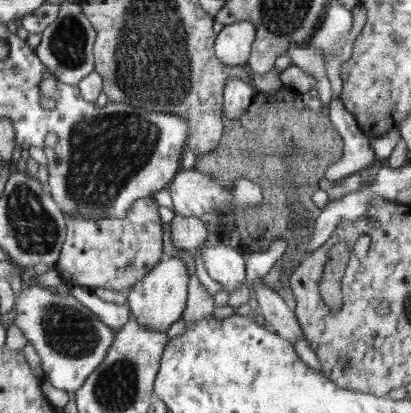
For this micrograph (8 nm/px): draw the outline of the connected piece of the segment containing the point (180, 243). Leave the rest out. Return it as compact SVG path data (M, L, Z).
M175 216L175 220L169 224L171 228L171 246L177 250L181 248L197 248L207 242L207 228L197 218L181 218Z

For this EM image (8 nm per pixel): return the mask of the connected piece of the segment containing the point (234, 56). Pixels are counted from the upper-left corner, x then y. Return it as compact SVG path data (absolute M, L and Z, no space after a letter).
M237 22L225 26L215 40L217 58L227 66L237 66L245 70L245 64L251 56L251 46L255 42L257 28L253 22Z

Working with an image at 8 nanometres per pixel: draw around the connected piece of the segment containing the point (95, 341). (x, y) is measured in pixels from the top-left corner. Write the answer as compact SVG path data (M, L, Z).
M39 284L21 290L13 302L15 302L13 326L21 328L27 342L31 342L33 348L37 350L45 380L53 388L65 390L67 394L77 392L83 386L83 382L87 382L87 378L105 360L115 340L115 330L101 322L89 308L81 306L81 302L75 300L73 296L61 298L55 290L43 288Z

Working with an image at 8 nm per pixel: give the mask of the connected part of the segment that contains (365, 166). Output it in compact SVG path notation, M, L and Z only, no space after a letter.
M331 98L329 102L329 120L333 122L333 128L343 138L343 156L339 162L331 164L325 170L325 180L329 182L341 182L349 178L351 174L367 174L375 162L375 152L371 152L371 140L361 132L357 126L357 120L353 114L347 112L341 98Z

